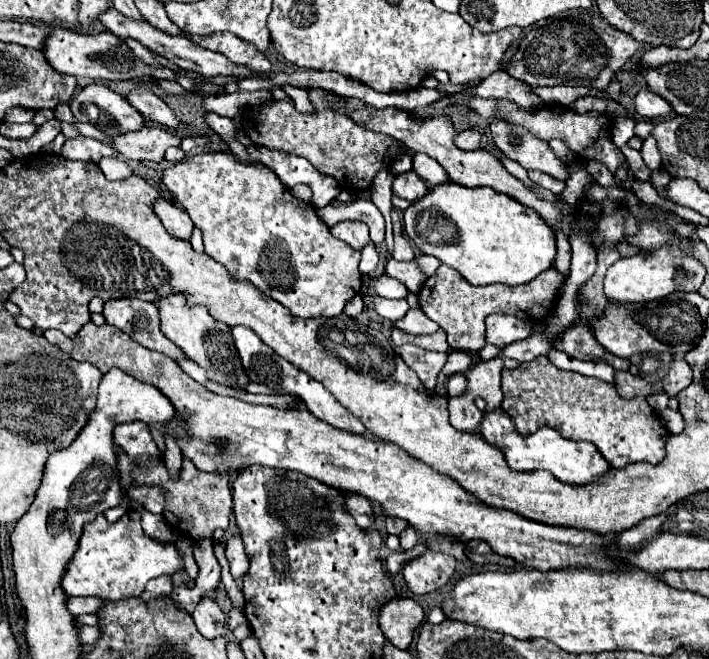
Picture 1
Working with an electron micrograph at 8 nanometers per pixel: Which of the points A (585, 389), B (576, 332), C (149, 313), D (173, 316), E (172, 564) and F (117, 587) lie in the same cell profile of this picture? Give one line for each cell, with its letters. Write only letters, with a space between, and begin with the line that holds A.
A
B
C
D
E F

